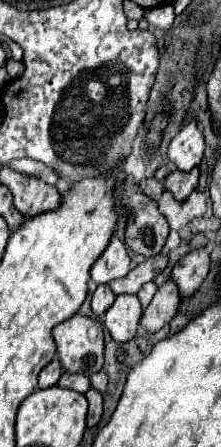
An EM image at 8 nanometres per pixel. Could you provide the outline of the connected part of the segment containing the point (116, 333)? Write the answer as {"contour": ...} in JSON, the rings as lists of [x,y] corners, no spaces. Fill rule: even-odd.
{"contour":[[[118,295],[114,305],[104,315],[104,325],[112,339],[118,343],[130,341],[138,331],[138,321],[142,317],[142,305],[136,295]]]}

